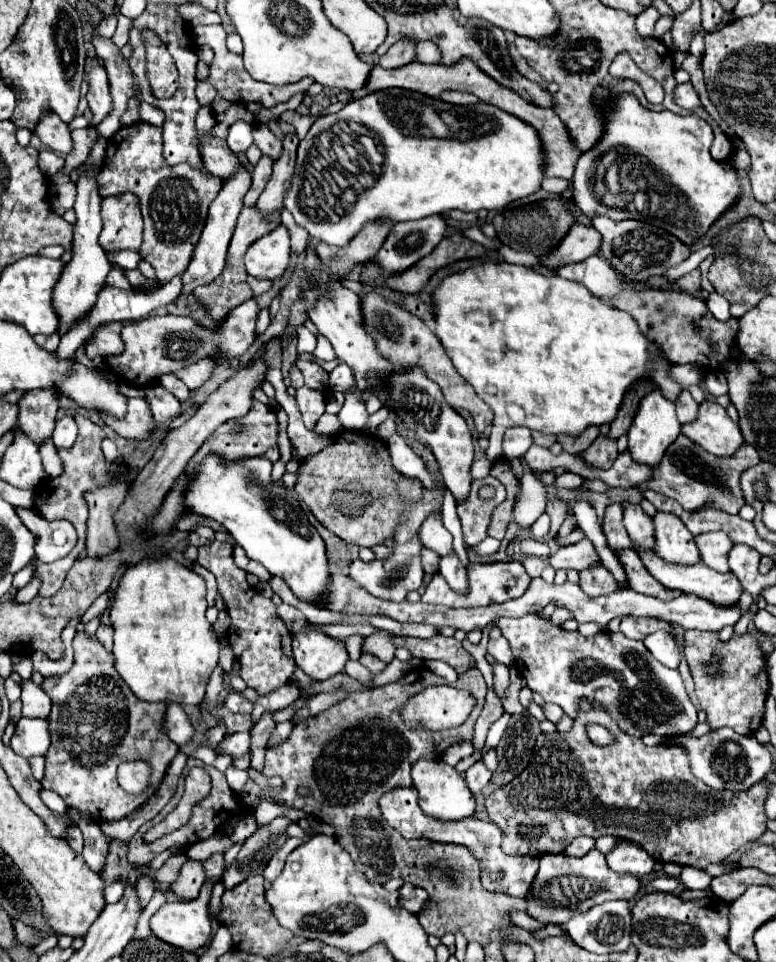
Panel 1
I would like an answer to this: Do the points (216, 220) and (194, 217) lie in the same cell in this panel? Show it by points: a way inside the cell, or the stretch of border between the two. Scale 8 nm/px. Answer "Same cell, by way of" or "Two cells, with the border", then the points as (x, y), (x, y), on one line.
Two cells, with the border (185, 271), (201, 238), (202, 230), (205, 228), (209, 205), (215, 200), (215, 197), (221, 190), (222, 180)

